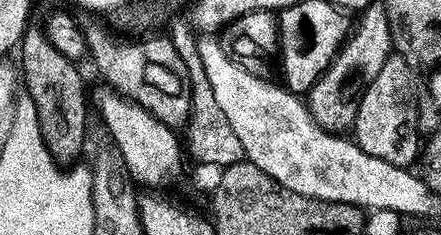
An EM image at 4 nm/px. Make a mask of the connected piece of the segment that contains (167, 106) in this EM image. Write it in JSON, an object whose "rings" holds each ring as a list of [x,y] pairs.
{"rings":[[[84,23],[82,30],[87,40],[89,60],[95,63],[96,70],[107,79],[104,80],[106,87],[149,110],[149,114],[153,114],[161,122],[172,126],[188,123],[191,115],[191,86],[182,71],[179,73],[171,69],[182,69],[184,63],[170,35],[143,34],[135,38],[135,41],[115,40],[116,33],[106,23]]]}

